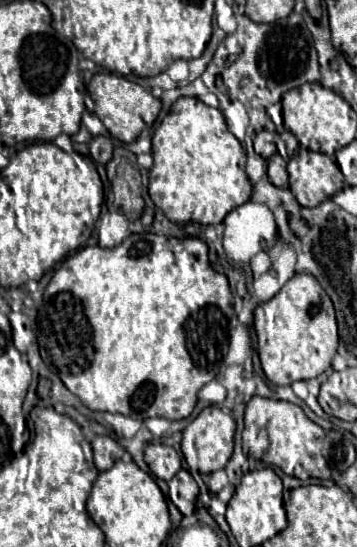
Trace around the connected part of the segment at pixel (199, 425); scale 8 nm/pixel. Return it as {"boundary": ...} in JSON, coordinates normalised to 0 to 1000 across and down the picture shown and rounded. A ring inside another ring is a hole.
{"boundary":[[[574,746],[518,786],[513,786],[513,808],[507,823],[529,854],[527,861],[555,863],[566,868],[619,859],[636,841],[647,837],[655,823],[658,768],[647,757],[630,757],[619,746]]]}

